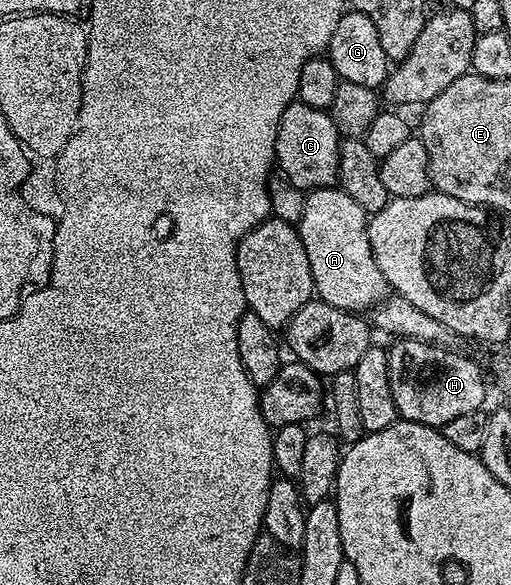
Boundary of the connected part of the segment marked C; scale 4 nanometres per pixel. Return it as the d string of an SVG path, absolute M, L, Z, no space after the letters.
M294 100L283 112L276 134L275 162L282 177L291 180L300 190L320 190L337 181L341 141L338 129L326 109L316 109Z

